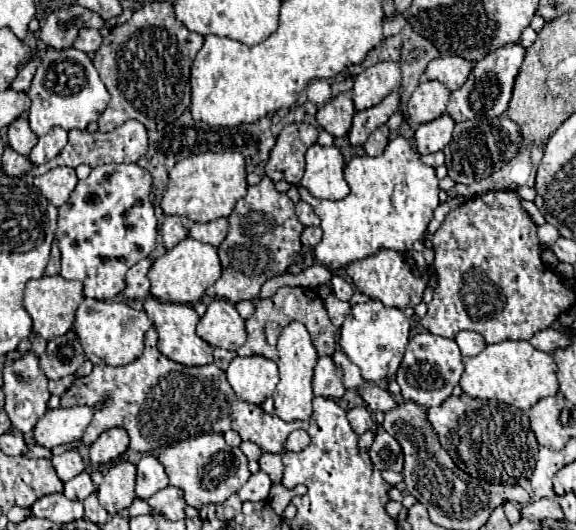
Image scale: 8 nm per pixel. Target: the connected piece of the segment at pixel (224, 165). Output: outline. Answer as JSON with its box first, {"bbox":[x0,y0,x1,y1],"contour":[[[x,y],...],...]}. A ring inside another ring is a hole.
{"bbox":[159,153,247,223],"contour":[[[199,153],[185,157],[175,163],[169,171],[165,191],[161,193],[159,205],[165,215],[183,215],[197,223],[209,223],[219,217],[229,217],[235,203],[247,193],[245,157],[241,153]]]}

